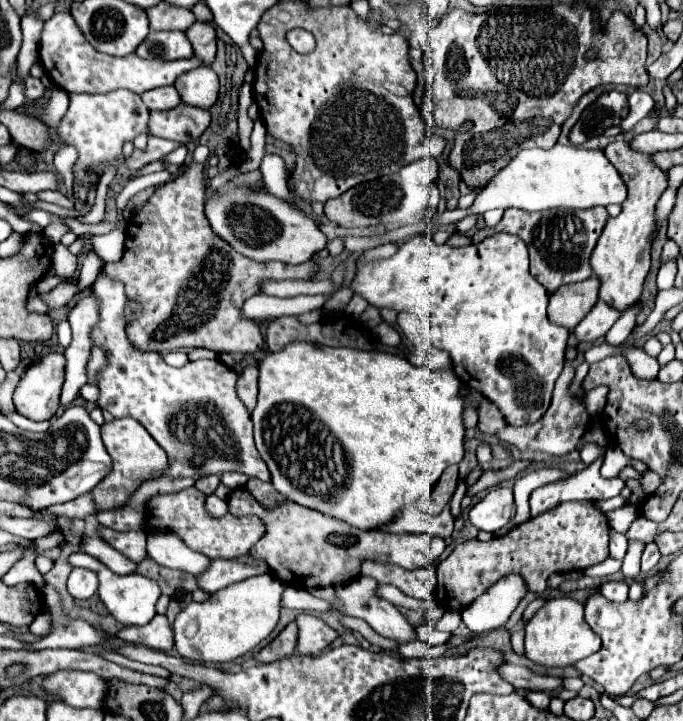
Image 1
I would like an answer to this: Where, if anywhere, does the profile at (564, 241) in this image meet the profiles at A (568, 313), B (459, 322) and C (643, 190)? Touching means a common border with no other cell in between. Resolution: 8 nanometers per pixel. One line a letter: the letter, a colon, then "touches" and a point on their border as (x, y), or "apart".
A: touches (570, 283)
B: touches (527, 254)
C: touches (595, 245)

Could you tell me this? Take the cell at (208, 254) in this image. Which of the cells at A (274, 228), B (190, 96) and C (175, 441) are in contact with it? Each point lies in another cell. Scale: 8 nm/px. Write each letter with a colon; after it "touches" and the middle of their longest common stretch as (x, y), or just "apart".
A: touches (238, 251)
B: apart
C: touches (139, 349)

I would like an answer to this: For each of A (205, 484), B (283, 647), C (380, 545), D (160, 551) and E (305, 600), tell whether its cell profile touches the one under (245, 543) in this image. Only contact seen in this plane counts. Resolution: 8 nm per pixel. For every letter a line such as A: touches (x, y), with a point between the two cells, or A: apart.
A: touches (199, 490)
B: apart
C: touches (250, 516)
D: touches (184, 542)
E: apart

